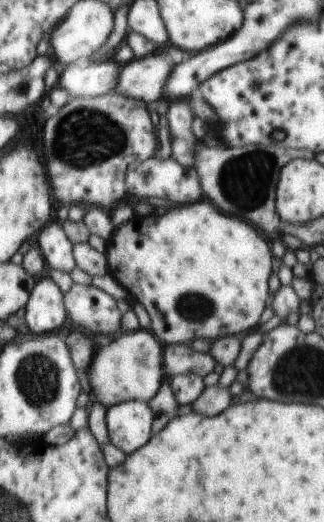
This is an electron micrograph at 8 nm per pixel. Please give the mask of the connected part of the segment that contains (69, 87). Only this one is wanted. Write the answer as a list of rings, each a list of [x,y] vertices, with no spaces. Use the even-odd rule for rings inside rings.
[[[112,59],[67,66],[58,71],[55,88],[68,93],[66,102],[77,97],[97,97],[112,92],[122,64]]]

